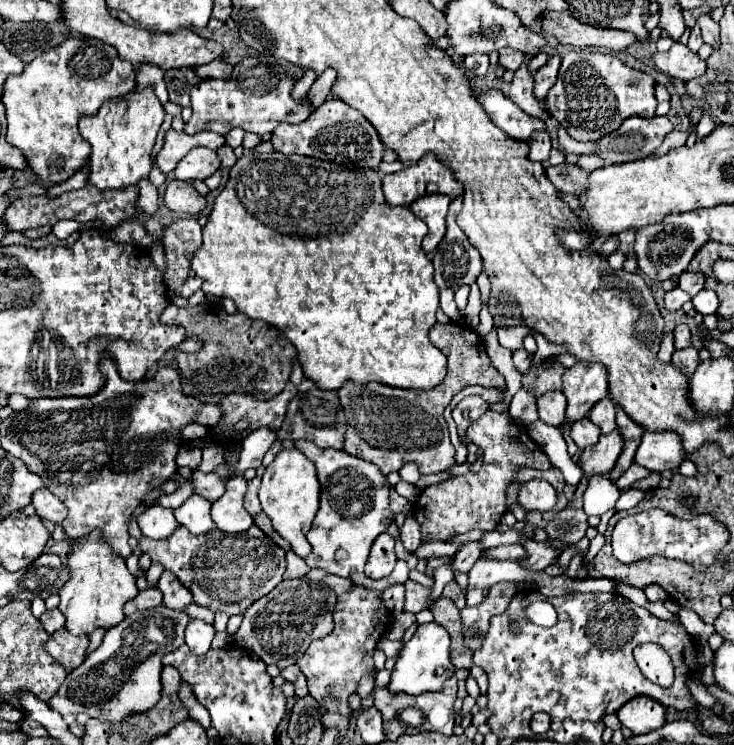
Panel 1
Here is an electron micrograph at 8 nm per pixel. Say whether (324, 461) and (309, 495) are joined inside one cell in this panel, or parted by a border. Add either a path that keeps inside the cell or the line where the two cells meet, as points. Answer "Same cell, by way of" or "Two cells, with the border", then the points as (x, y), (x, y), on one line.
Two cells, with the border (295, 447), (315, 464), (320, 483), (320, 507), (313, 519), (309, 532), (306, 534), (307, 541), (311, 544), (312, 549), (305, 560)

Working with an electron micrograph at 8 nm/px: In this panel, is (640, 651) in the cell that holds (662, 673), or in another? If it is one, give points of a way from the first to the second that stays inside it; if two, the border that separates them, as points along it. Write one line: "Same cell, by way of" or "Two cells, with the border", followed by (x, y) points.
Same cell, by way of (661, 669)

